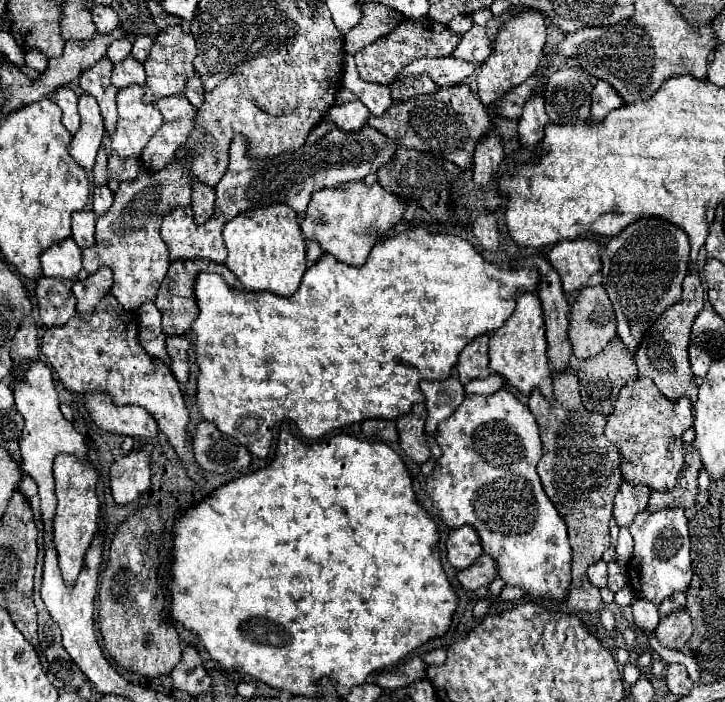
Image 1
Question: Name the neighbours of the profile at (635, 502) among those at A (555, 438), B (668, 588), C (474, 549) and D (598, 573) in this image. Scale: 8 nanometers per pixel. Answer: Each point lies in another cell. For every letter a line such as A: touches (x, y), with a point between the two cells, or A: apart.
A: touches (613, 497)
B: touches (635, 516)
C: apart
D: apart

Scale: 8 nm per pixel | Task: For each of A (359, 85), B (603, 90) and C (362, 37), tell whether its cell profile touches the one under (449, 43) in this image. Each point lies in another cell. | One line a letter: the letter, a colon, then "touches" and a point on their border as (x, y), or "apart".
A: touches (364, 79)
B: apart
C: touches (380, 37)

